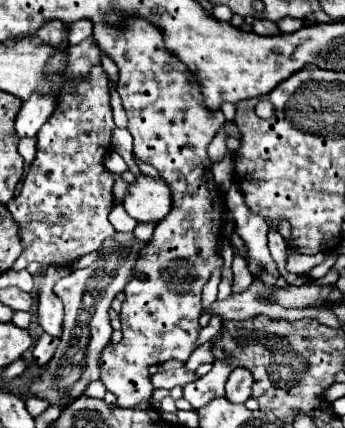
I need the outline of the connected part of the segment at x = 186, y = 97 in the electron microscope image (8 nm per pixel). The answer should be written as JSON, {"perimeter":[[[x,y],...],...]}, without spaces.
{"perimeter":[[[128,20],[126,28],[114,28],[108,24],[94,26],[92,32],[94,40],[98,42],[100,50],[112,58],[118,66],[120,80],[118,80],[118,94],[122,98],[122,106],[128,116],[128,132],[134,138],[134,154],[158,168],[162,180],[168,184],[172,194],[172,210],[162,222],[158,222],[150,242],[140,250],[134,270],[138,276],[132,276],[126,282],[124,288],[124,302],[120,310],[120,322],[122,322],[122,340],[120,344],[108,344],[102,350],[100,360],[100,380],[104,382],[106,390],[116,394],[118,406],[132,408],[140,402],[150,400],[150,388],[146,370],[152,364],[162,364],[166,360],[188,360],[190,354],[196,350],[192,344],[198,342],[200,332],[200,300],[202,300],[202,288],[210,280],[212,272],[218,268],[222,270],[224,260],[218,254],[218,240],[222,238],[222,194],[214,182],[214,176],[210,172],[210,158],[208,158],[208,144],[214,138],[216,130],[224,124],[222,114],[210,114],[204,106],[202,92],[196,86],[198,82],[192,82],[188,76],[192,76],[184,64],[180,64],[176,58],[166,54],[166,48],[162,44],[162,34],[152,24],[146,24],[146,20]]]}

